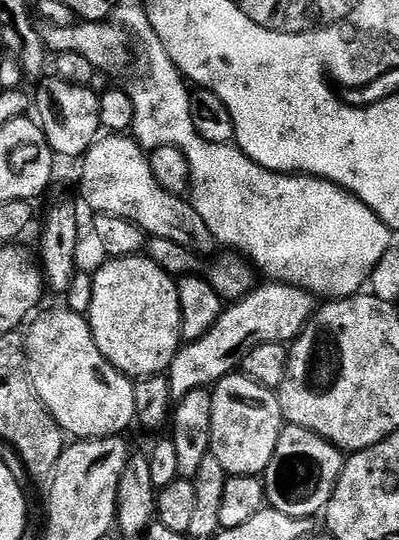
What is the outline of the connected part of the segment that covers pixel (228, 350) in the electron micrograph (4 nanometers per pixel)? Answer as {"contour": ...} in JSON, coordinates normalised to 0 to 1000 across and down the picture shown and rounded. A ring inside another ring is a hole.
{"contour":[[[677,519],[664,526],[669,530],[639,528],[624,544],[579,557],[521,617],[501,630],[464,635],[436,657],[421,687],[429,739],[444,741],[471,733],[471,726],[534,717],[556,700],[589,691],[622,652],[632,652],[632,644],[652,644],[652,637],[724,637],[747,624],[787,583],[789,546],[774,537],[754,537],[749,530],[727,530],[719,522]]]}

